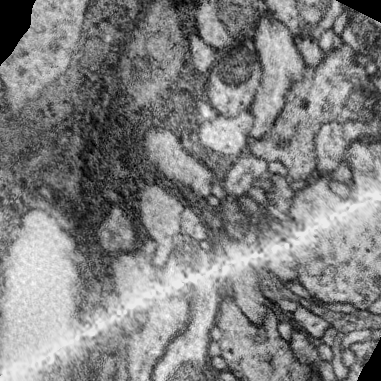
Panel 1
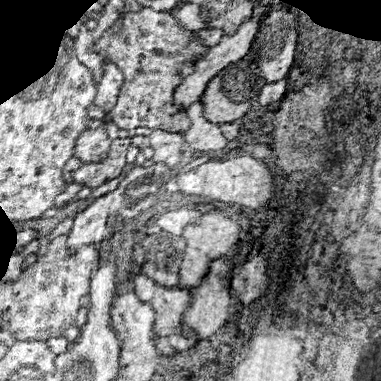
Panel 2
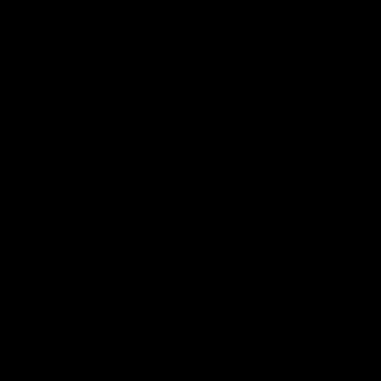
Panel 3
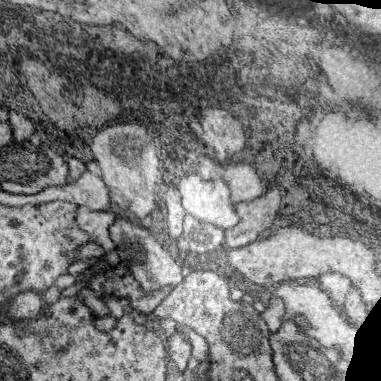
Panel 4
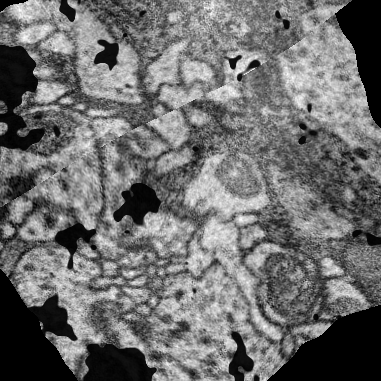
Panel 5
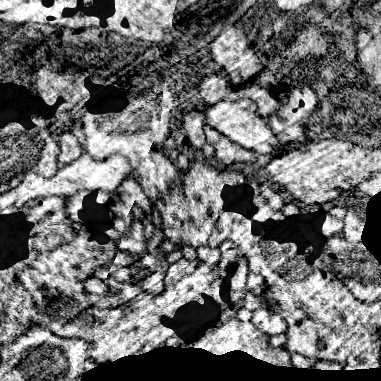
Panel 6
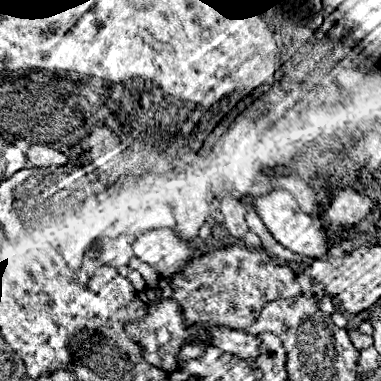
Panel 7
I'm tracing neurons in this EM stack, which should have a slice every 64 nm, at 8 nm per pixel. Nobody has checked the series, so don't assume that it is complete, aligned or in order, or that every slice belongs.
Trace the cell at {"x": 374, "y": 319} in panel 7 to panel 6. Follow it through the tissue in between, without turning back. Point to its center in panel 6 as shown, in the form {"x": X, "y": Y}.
{"x": 355, "y": 230}

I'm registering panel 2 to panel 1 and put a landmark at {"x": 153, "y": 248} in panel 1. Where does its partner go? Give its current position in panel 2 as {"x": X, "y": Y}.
{"x": 205, "y": 266}

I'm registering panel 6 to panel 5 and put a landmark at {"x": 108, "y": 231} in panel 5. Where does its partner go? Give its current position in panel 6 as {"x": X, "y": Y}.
{"x": 199, "y": 233}

